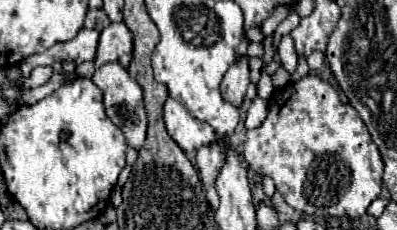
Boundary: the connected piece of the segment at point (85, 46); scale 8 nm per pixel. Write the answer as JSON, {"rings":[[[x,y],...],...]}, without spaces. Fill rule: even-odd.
{"rings":[[[82,28],[74,40],[54,44],[52,48],[40,52],[40,54],[32,54],[30,58],[24,58],[16,66],[18,66],[18,70],[22,70],[22,76],[26,78],[36,66],[46,66],[46,64],[50,66],[50,64],[62,62],[62,60],[64,62],[74,62],[74,64],[94,60],[96,46],[98,46],[98,36],[100,36],[100,32]]]}

